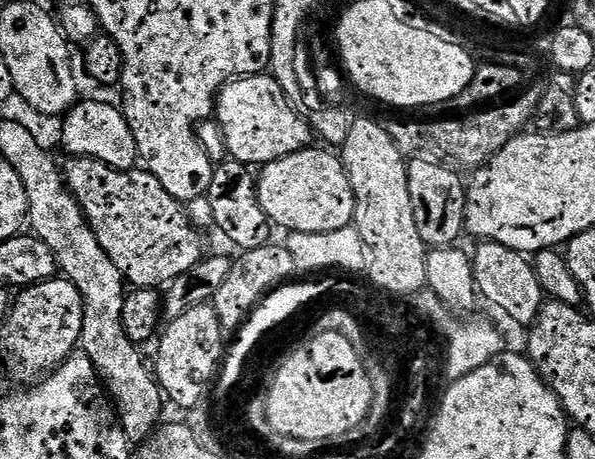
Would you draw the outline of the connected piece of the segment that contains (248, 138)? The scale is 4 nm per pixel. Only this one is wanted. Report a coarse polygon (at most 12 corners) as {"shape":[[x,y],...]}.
{"shape":[[269,74],[221,87],[215,120],[240,164],[286,153],[296,107]]}

